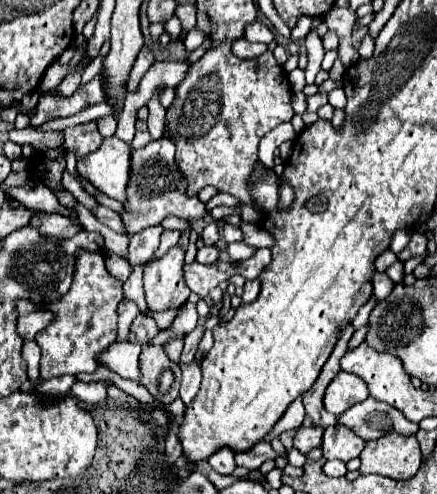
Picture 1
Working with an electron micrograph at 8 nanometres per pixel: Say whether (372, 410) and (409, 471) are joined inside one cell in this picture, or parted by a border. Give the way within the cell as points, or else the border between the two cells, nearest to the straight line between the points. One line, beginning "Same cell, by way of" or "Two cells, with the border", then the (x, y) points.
Two cells, with the border (366, 442), (379, 439), (379, 437), (391, 433), (399, 433), (399, 435), (406, 436), (410, 434), (416, 434)

